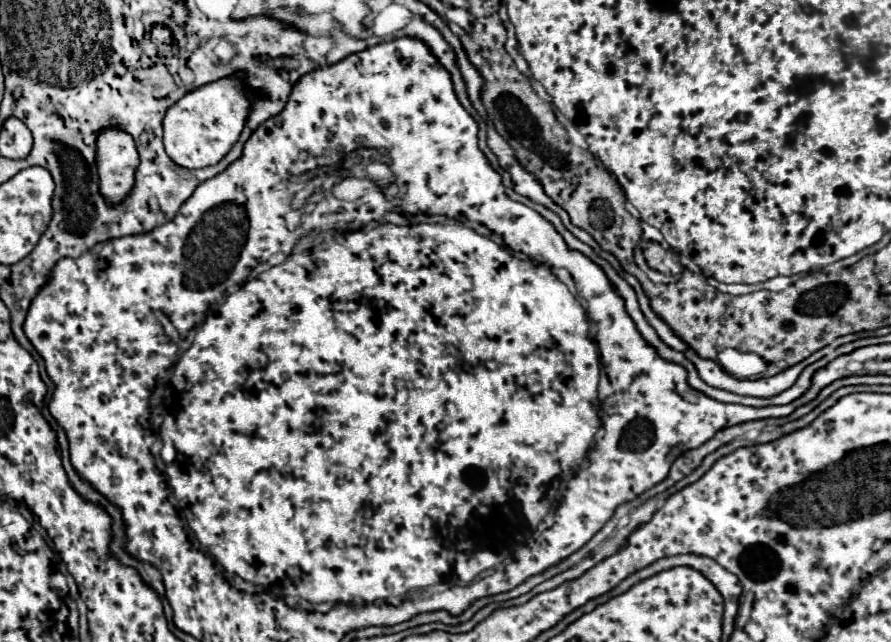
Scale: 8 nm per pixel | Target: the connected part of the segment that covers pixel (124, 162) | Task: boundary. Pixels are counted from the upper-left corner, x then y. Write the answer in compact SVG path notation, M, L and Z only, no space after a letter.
M103 130L97 140L97 168L101 180L101 194L111 202L119 204L133 188L135 168L139 156L135 144L127 132Z

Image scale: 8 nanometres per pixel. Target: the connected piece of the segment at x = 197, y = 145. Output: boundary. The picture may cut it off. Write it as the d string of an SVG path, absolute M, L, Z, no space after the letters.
M233 74L213 84L189 92L173 104L163 120L163 144L167 156L183 168L205 168L217 164L239 140L251 110L251 98L245 92L243 74Z

